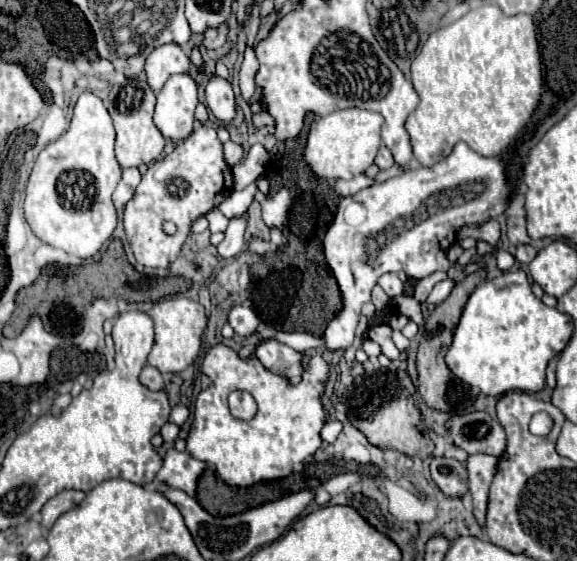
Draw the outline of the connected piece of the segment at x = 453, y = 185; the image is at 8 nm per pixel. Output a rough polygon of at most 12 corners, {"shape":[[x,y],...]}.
{"shape":[[463,141],[343,197],[323,239],[353,343],[383,273],[447,271],[465,225],[507,211],[505,155]]}

